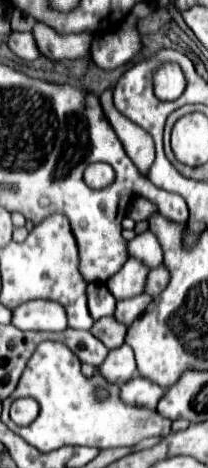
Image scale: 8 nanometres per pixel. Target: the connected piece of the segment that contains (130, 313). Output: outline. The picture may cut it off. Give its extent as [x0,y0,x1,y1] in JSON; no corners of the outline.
[115,295,153,325]

